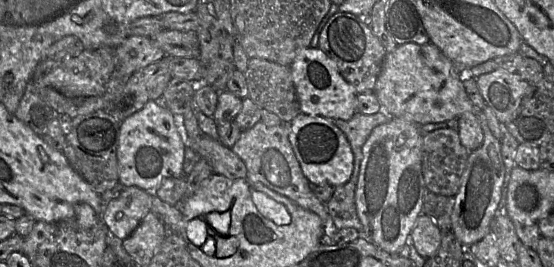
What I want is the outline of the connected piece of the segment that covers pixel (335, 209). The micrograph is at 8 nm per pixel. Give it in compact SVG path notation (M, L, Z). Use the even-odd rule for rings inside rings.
M354 165L350 180L346 184L335 187L332 198L325 205L336 229L355 228L366 237L364 226L357 213L355 200L359 170L360 165Z

